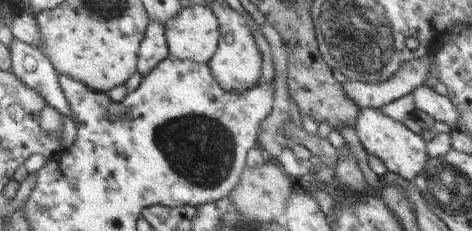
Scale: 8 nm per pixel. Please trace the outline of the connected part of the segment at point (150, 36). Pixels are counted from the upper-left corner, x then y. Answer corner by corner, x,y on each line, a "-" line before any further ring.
151,20
140,45
137,71
145,77
169,56
164,27

